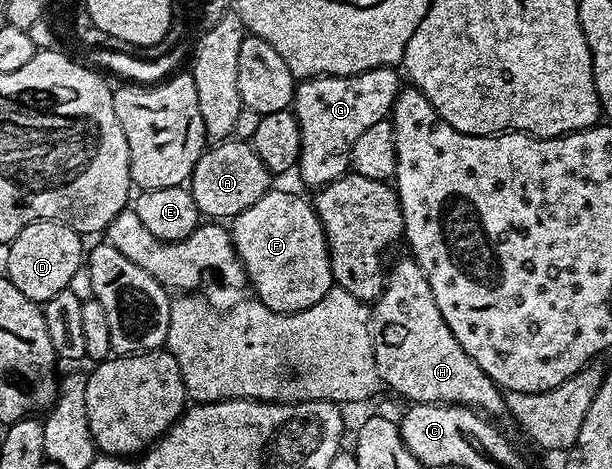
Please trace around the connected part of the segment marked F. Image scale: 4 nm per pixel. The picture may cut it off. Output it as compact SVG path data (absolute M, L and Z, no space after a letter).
M269 190L265 196L258 198L254 206L242 210L242 214L231 217L230 231L232 245L236 248L238 258L244 267L247 283L252 284L255 299L275 312L301 312L314 302L318 302L334 287L328 243L324 237L324 228L316 217L316 209L300 196L292 192Z

